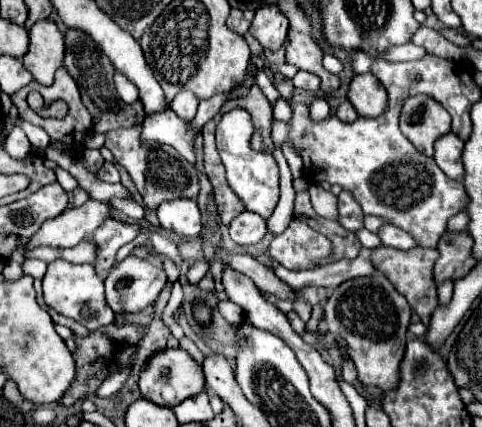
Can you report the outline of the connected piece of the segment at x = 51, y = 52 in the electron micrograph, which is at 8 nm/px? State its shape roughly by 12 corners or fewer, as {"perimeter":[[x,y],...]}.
{"perimeter":[[52,19],[30,27],[22,63],[50,85],[64,61],[64,33]]}

